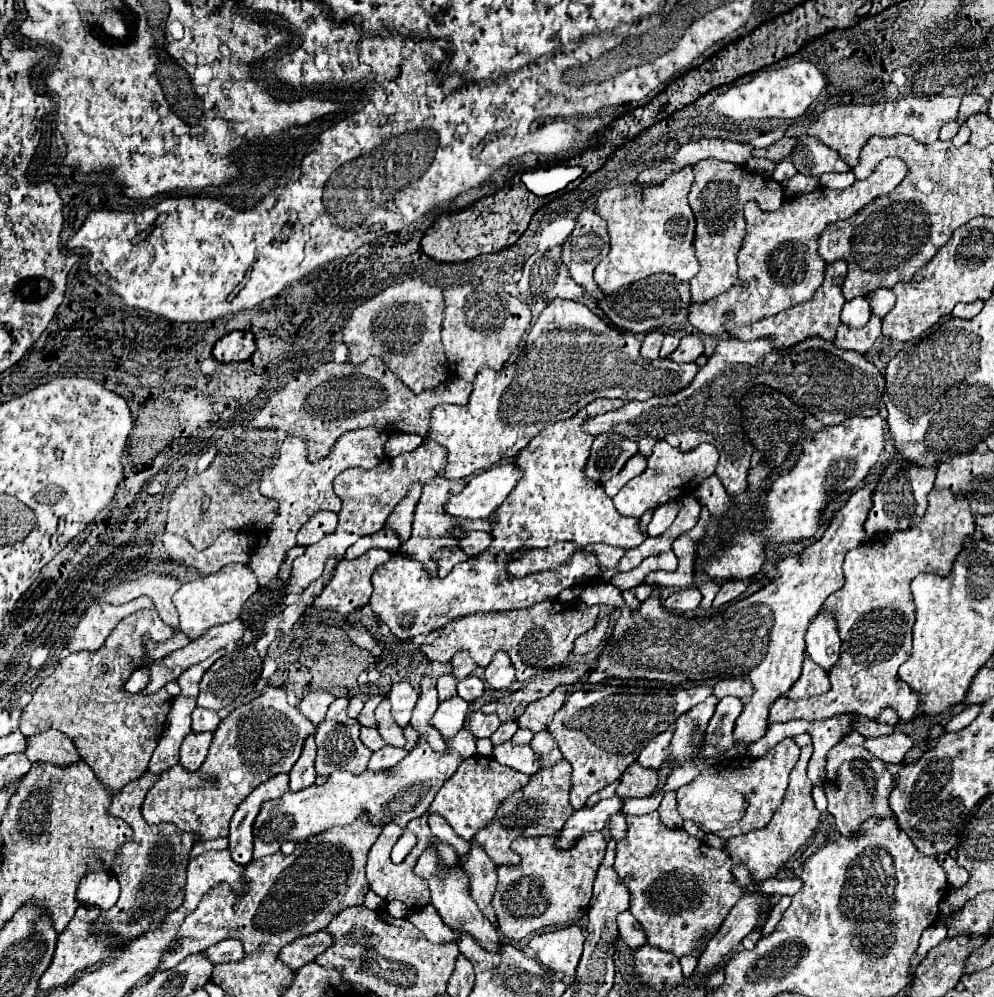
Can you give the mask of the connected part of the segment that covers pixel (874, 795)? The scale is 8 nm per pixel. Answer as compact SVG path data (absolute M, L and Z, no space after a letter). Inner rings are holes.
M850 732L828 752L826 764L824 790L828 798L828 812L834 816L840 834L848 838L856 838L860 834L864 816L874 816L878 820L886 820L892 816L888 798L896 786L896 778L884 768L882 760L874 758L864 748L862 742L864 736L860 736L858 732Z

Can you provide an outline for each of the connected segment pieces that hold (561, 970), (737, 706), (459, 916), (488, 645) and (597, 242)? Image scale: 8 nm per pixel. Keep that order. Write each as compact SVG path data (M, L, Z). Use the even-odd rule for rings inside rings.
M568 926L556 932L532 936L528 946L538 954L538 962L550 968L554 974L574 976L578 960L582 956L584 934L580 926Z
M726 696L718 702L716 712L708 724L706 730L706 738L704 738L704 750L700 752L700 756L696 760L702 758L714 758L718 752L728 750L734 742L732 738L732 728L736 718L742 712L742 700L734 698L734 696Z
M428 846L422 856L418 858L416 866L414 866L414 874L418 874L430 888L430 894L432 894L432 906L438 910L438 914L442 916L444 924L452 926L452 928L460 928L460 930L466 930L468 934L472 934L486 950L498 950L498 942L500 942L500 936L496 932L496 928L486 920L486 916L478 910L476 902L472 900L470 896L470 878L466 878L466 872L454 864L454 866L448 866L444 868L440 864L440 858L438 858L438 850L436 846Z
M546 598L530 608L506 610L506 614L470 614L470 618L460 618L460 622L448 622L442 636L432 644L422 644L420 650L430 660L438 662L450 662L454 652L466 650L482 670L490 664L490 658L502 650L510 656L516 668L516 678L526 682L550 668L562 666L574 648L574 640L592 630L596 622L598 606L588 606L582 600L560 602L558 598ZM516 646L520 648L520 654L516 652Z
M590 208L582 210L576 218L576 228L572 230L572 234L562 244L562 264L568 266L570 278L576 284L584 286L584 290L596 300L602 300L606 294L600 290L600 286L592 278L592 272L594 272L596 264L608 254L608 250L610 250L610 240L608 240L608 232L606 232L606 222L594 210L590 210Z

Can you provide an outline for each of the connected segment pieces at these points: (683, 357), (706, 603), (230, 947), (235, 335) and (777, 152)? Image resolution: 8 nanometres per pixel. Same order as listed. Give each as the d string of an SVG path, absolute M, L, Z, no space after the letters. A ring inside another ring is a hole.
M688 334L688 336L682 336L678 348L670 354L670 360L674 360L674 362L694 362L702 352L704 352L704 344L698 340L698 336Z
M706 582L706 584L702 584L700 586L700 592L702 592L702 604L700 604L700 608L710 608L712 606L712 600L714 600L714 596L718 594L718 590L720 590L720 586L718 584L714 584L714 582Z
M228 938L228 940L222 940L214 946L210 946L208 950L200 952L204 958L208 958L214 966L222 964L222 962L236 962L236 960L242 960L244 958L244 950L242 950L242 944L234 938Z
M236 330L220 338L212 350L216 360L220 362L242 362L250 360L256 352L256 338L252 332Z
M782 138L780 142L768 146L768 148L762 148L762 150L754 150L754 156L762 156L774 162L780 162L784 160L786 156L790 156L794 152L794 140L792 138Z

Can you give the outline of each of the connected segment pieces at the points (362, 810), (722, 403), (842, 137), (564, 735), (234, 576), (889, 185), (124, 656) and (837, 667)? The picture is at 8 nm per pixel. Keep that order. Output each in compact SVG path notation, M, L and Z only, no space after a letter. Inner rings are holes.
M412 726L404 728L404 736L408 742L406 750L418 746L390 770L362 772L360 776L340 770L322 786L310 786L300 792L290 790L282 798L268 800L254 822L254 860L276 854L288 840L302 842L314 834L322 834L322 830L328 830L330 826L350 826L350 822L358 820L362 814L366 814L374 826L384 828L392 820L398 826L406 826L412 818L418 818L428 810L442 782L456 772L462 758L476 754L476 736L472 736L468 728L462 728L454 738L446 740L450 746L448 752L434 752L426 742L418 742L418 734Z
M812 336L812 338L806 338L806 340L798 342L798 344L794 344L792 348L776 350L776 356L774 356L772 338L760 338L760 340L752 340L752 342L730 338L730 340L722 340L716 346L716 352L710 356L708 364L704 368L700 368L700 372L696 374L692 384L686 386L684 390L680 390L680 392L676 392L672 396L654 396L654 398L650 398L646 402L636 402L636 400L626 402L618 410L598 414L594 418L586 418L582 422L582 430L586 430L586 434L592 434L592 436L598 436L598 434L604 434L604 432L622 434L624 438L630 438L630 440L638 442L642 446L642 454L646 454L646 456L652 454L652 446L656 442L660 442L660 440L666 440L668 444L672 444L672 446L676 446L680 450L692 450L700 442L710 442L716 448L720 448L720 462L716 466L716 476L722 480L724 488L730 494L740 494L748 486L746 476L748 476L750 458L752 458L752 446L746 440L744 430L742 430L740 398L750 386L760 384L760 382L768 384L768 386L772 386L776 390L786 392L786 396L794 404L804 408L808 414L812 414L822 424L838 424L838 422L844 422L850 416L874 416L882 408L884 376L874 364L870 364L856 350L838 350L838 346L834 346L834 342L826 342L824 338Z
M931 95L923 97L902 98L902 100L892 100L892 102L876 102L876 104L848 104L848 106L832 106L826 108L818 120L808 122L806 116L798 118L788 130L788 136L804 136L812 134L814 138L822 140L826 146L832 150L840 152L840 156L854 168L860 158L862 146L866 146L868 138L880 136L880 138L890 138L904 134L912 136L916 142L930 144L938 140L940 128L956 120L958 108L960 108L961 98L958 96Z
M598 684L592 690L572 692L548 724L548 732L574 770L570 790L572 808L584 808L584 802L594 792L616 782L638 758L646 742L650 742L656 734L674 728L678 714L684 714L696 704L704 702L710 692L710 686L702 684L690 688L678 686L668 694L636 694L626 686L612 684Z
M228 564L214 574L208 574L194 582L184 582L172 598L180 614L180 630L194 640L200 638L212 626L236 620L240 616L244 600L256 590L258 590L258 580L248 564Z
M886 158L866 180L856 180L846 190L818 188L810 194L800 194L784 200L784 204L776 212L760 210L756 202L748 202L744 206L746 236L738 254L738 274L750 286L744 290L732 288L726 294L716 296L704 304L692 302L688 318L690 326L698 332L720 336L726 330L724 320L728 316L732 316L734 326L746 326L810 300L818 286L822 286L824 282L826 264L818 254L818 238L822 230L832 222L850 218L870 200L892 192L904 180L906 172L908 168L900 158Z
M138 610L124 618L96 652L66 654L36 688L34 698L22 710L20 732L34 736L56 728L68 734L82 760L98 774L102 784L116 794L124 784L140 778L148 770L150 756L158 746L170 712L173 696L164 690L154 694L130 694L124 690L130 674L142 664L152 666L144 646L144 636L164 642L176 630L158 618L156 610Z
M934 488L928 496L928 512L920 524L892 536L870 538L850 550L842 564L844 586L826 598L826 606L836 608L838 634L842 640L840 658L828 672L830 690L822 696L800 700L780 696L772 704L768 720L824 720L844 712L876 718L886 706L892 706L902 720L914 718L922 702L918 702L918 694L898 678L898 668L912 650L914 602L910 582L920 572L948 574L964 538L974 534L974 528L968 502L954 498L950 490Z

